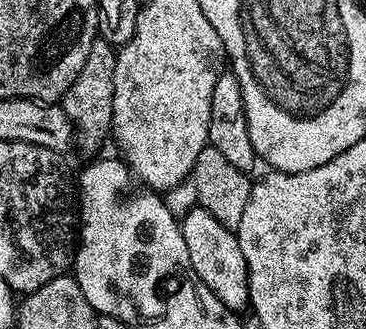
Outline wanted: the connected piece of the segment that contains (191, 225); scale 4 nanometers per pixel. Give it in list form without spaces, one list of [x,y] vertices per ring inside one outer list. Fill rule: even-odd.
[[[194,207],[191,211],[187,211],[187,215],[180,218],[180,222],[183,243],[187,243],[187,255],[191,259],[191,268],[195,271],[195,275],[199,275],[199,279],[203,279],[203,283],[207,283],[207,287],[211,287],[211,291],[215,291],[215,299],[223,302],[228,309],[234,311],[248,310],[250,303],[247,259],[243,259],[243,247],[239,247],[236,232],[223,227],[219,223],[219,219],[215,219],[215,215],[211,215],[211,211],[200,207]]]

